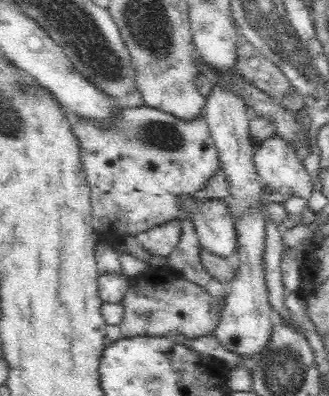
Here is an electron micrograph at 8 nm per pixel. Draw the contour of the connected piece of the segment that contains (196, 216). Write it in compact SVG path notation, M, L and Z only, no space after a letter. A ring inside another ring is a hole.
M177 192L174 201L181 217L192 223L201 248L224 258L235 253L235 217L228 202L219 197L197 198L189 192Z

